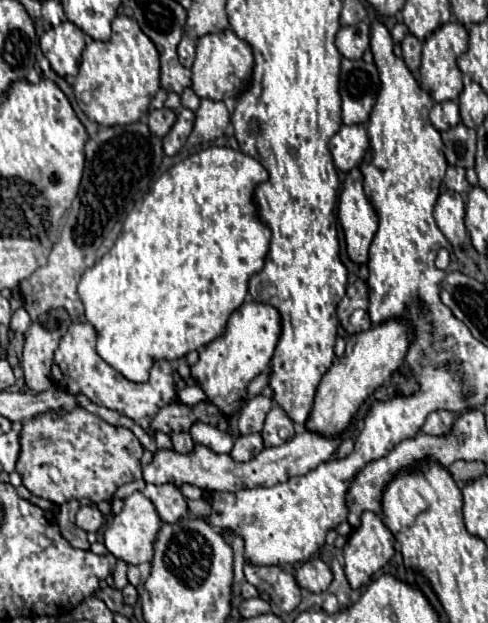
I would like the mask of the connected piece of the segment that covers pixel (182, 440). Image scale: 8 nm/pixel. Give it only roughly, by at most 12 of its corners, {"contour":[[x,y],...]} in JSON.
{"contour":[[173,434],[177,452],[189,454],[195,442],[189,434]]}

